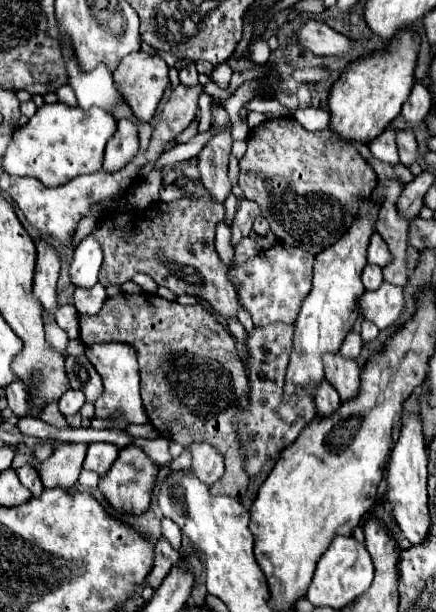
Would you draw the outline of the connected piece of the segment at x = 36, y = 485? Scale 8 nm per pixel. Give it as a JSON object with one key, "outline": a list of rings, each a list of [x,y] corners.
{"outline":[[[20,466],[20,468],[16,468],[16,474],[18,474],[20,482],[32,492],[32,496],[42,494],[44,486],[42,486],[42,482],[38,482],[38,470],[34,470],[34,466]]]}

